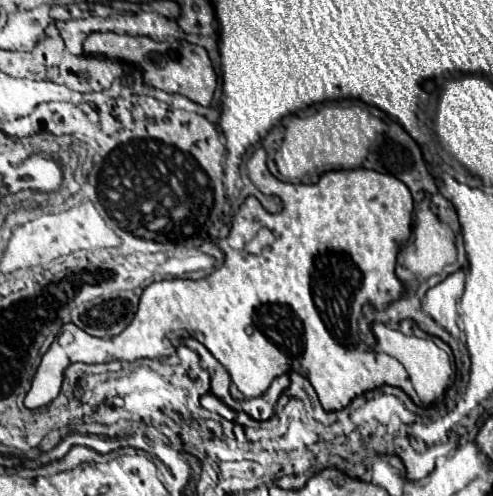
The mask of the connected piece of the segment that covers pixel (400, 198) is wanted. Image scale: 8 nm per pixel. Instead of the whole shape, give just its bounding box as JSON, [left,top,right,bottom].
[25,169,421,411]

